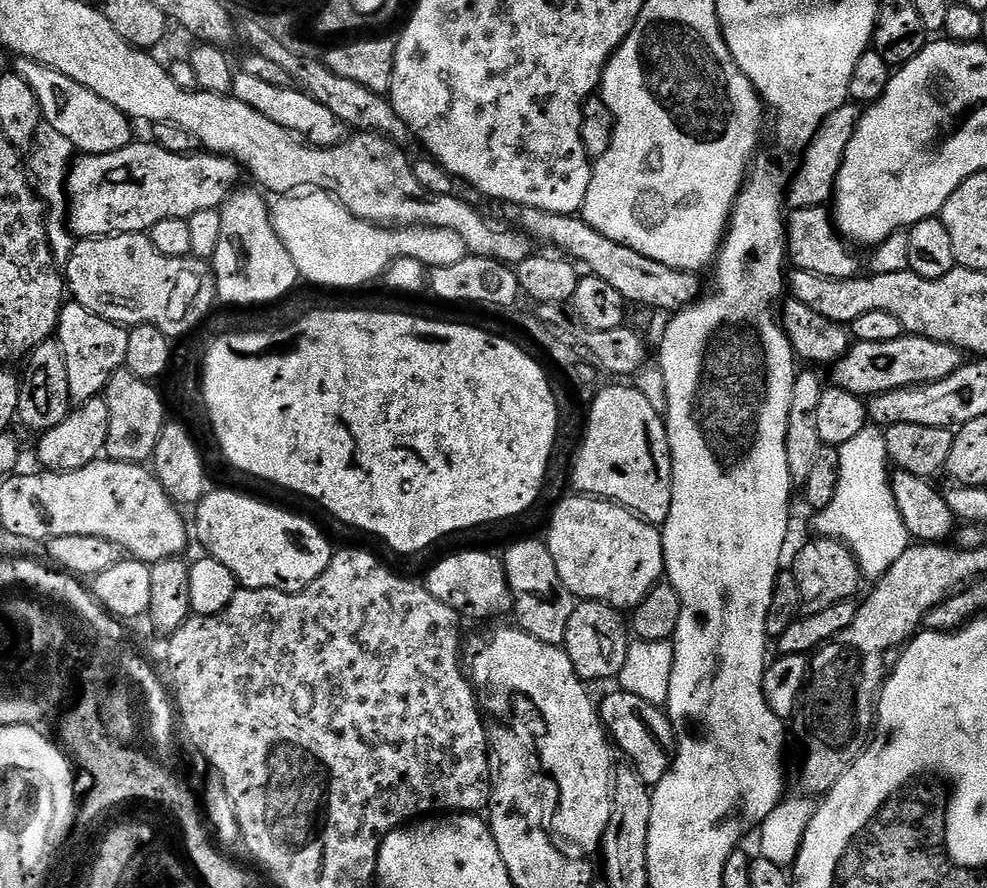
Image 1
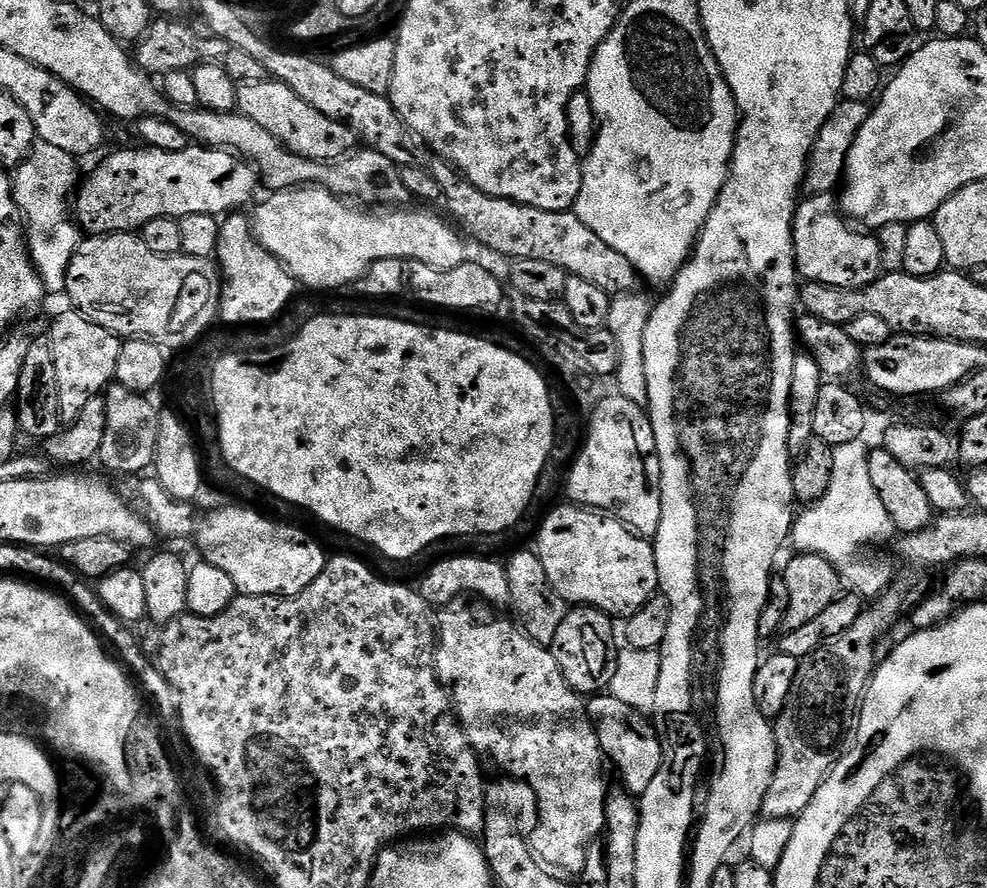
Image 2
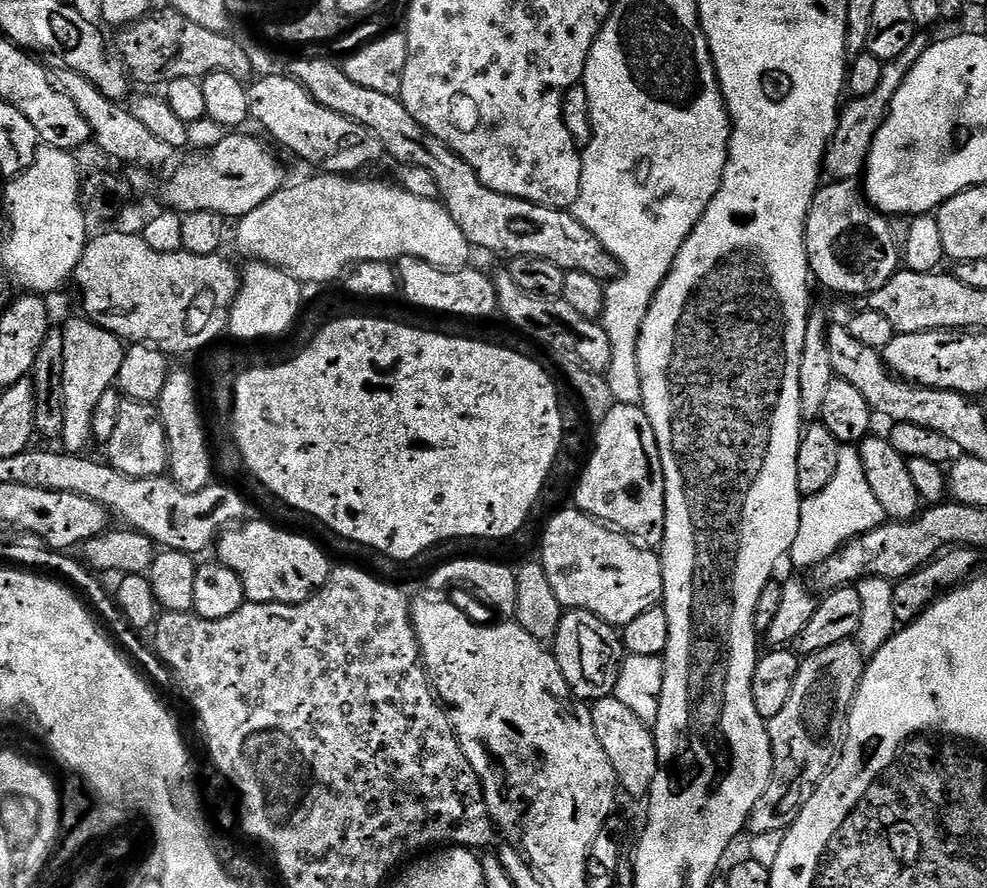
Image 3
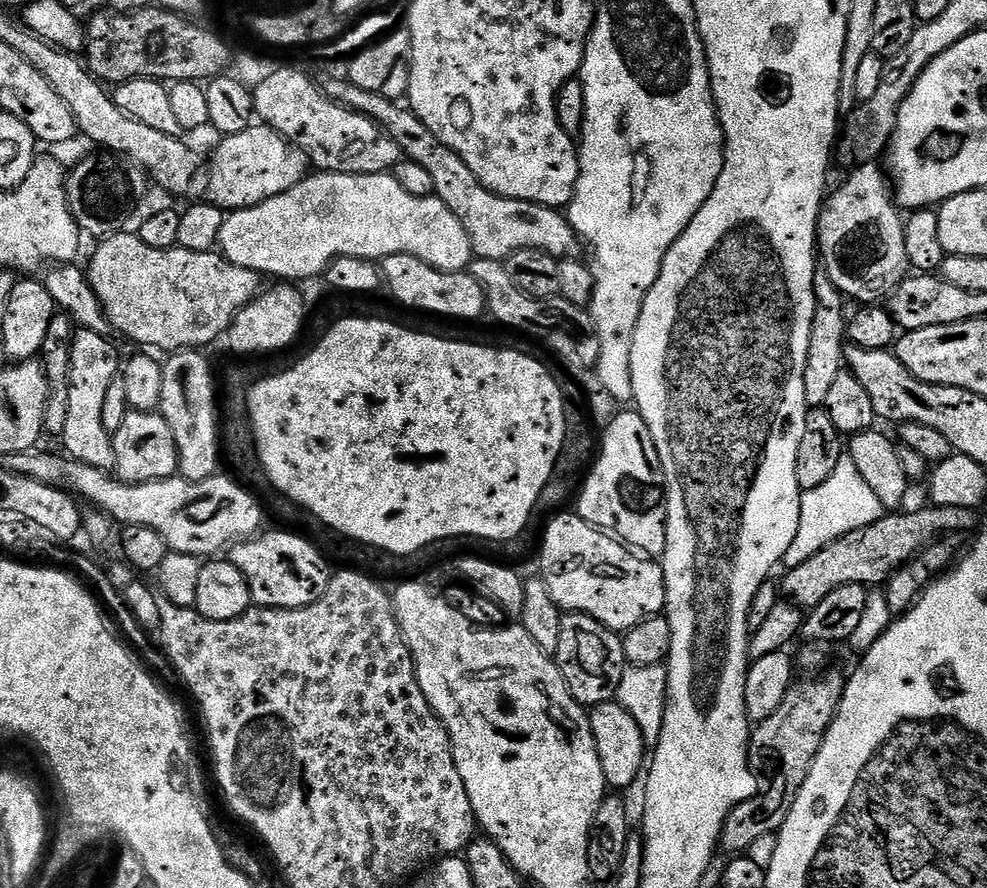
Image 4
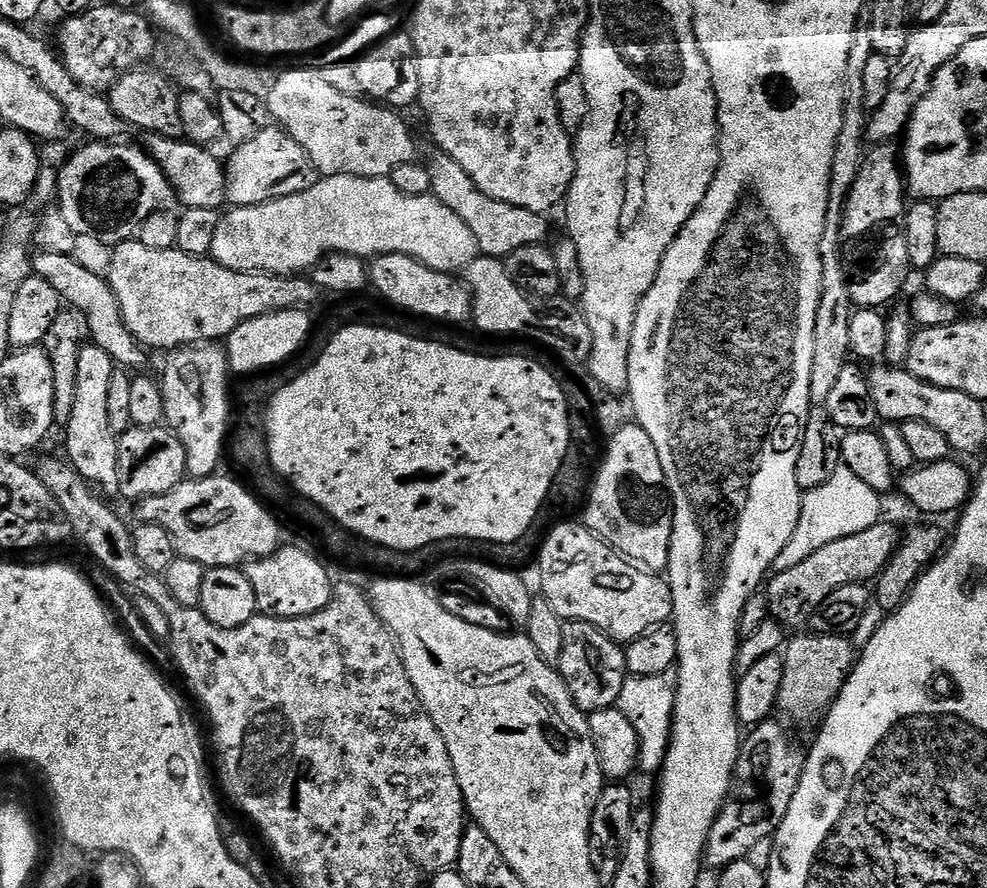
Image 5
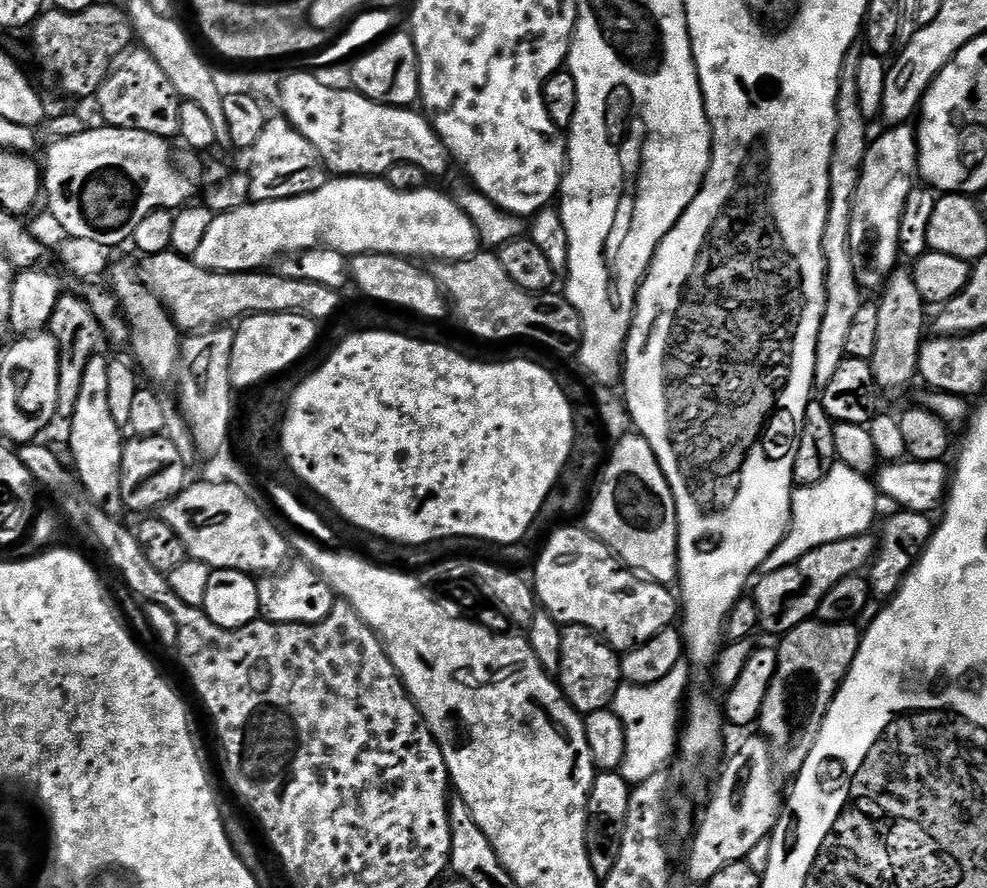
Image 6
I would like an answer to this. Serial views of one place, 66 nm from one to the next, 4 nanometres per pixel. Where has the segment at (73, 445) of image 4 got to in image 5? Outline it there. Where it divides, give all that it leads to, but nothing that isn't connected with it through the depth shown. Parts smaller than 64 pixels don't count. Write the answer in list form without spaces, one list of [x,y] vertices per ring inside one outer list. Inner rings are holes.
[[[87,343],[78,354],[78,382],[74,386],[74,410],[70,422],[63,429],[67,459],[81,478],[89,485],[119,493],[118,438],[110,426],[110,382],[114,363],[110,354],[94,343]]]

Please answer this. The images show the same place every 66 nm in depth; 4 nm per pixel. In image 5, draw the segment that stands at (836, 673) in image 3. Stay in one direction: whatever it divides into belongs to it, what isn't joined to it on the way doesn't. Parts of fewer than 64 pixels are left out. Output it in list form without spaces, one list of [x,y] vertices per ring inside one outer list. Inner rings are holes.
[[[773,722],[755,725],[743,741],[740,758],[736,762],[736,776],[749,780],[756,796],[739,804],[735,798],[724,801],[724,807],[716,815],[714,826],[704,847],[703,863],[715,870],[722,870],[734,862],[747,858],[750,850],[758,842],[775,837],[776,828],[786,818],[790,802],[798,790],[800,776],[804,772],[805,749],[800,749],[792,741],[792,736],[784,728]]]

